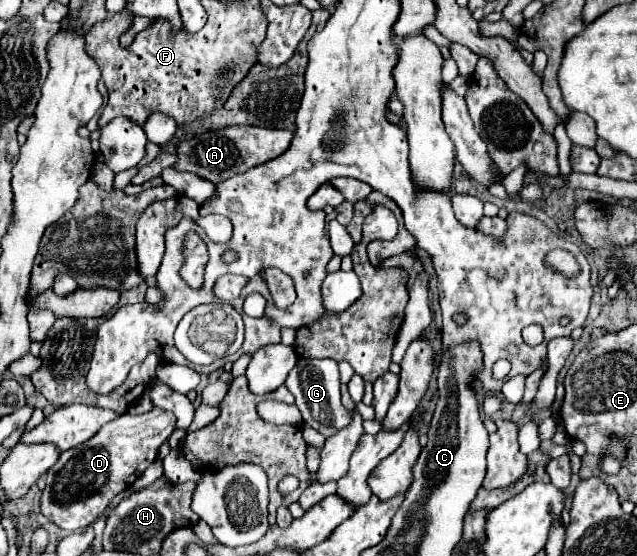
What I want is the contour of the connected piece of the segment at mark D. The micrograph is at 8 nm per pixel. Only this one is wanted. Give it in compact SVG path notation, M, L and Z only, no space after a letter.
M150 410L148 414L140 414L140 416L124 414L118 416L114 422L108 422L108 426L102 426L100 432L92 436L88 442L62 452L60 460L46 474L46 488L42 492L42 514L50 522L54 522L56 526L68 532L76 532L92 524L96 516L112 502L112 498L120 494L124 488L128 488L140 476L144 464L150 466L156 460L158 448L174 432L174 424L176 424L174 414L168 414L164 410Z

